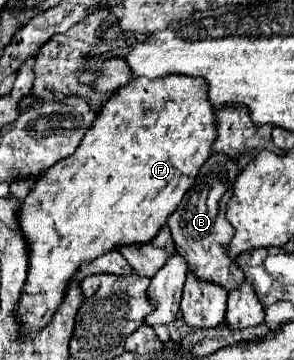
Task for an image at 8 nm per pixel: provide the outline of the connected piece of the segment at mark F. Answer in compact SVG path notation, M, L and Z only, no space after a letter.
M167 75L161 79L145 79L145 77L135 77L131 79L131 83L127 83L125 87L119 87L109 101L101 107L101 111L97 113L89 133L83 137L83 141L79 143L77 151L69 157L65 157L63 161L57 161L43 177L39 177L39 181L35 183L35 189L25 197L23 205L21 205L21 213L19 213L19 221L21 221L21 229L29 241L29 249L31 249L31 257L29 257L29 275L27 275L27 283L21 291L21 303L19 303L19 321L31 329L41 329L45 327L55 309L59 309L61 301L63 301L63 293L67 289L69 279L75 275L75 271L79 269L81 263L93 261L101 255L105 255L107 251L111 251L113 247L125 245L125 243L147 243L151 241L159 229L165 225L167 217L179 207L179 201L183 199L183 195L189 191L189 187L193 185L199 169L203 167L203 163L207 161L207 157L211 155L211 145L215 141L215 107L211 105L211 101L207 101L207 83L201 81L201 77L183 77L183 75Z

